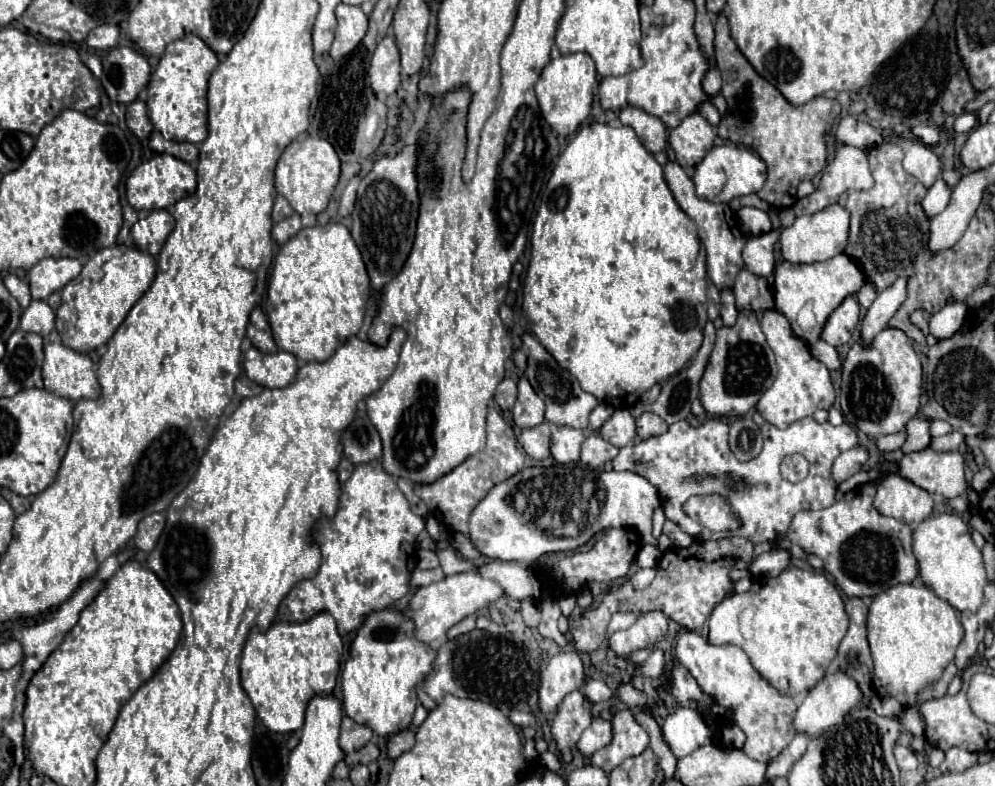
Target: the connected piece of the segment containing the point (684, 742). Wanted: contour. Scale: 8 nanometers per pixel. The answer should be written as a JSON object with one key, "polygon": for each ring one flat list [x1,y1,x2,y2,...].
{"polygon":[[676,709,672,711,662,725,662,733,666,743,670,745,672,753,682,759,696,751,698,747,706,745,712,741,714,731,704,723,700,713,692,709]]}

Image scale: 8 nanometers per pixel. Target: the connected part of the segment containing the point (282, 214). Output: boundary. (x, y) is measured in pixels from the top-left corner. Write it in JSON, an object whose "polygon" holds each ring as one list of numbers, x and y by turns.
{"polygon":[[278,195,276,197,276,201,274,201,273,209,272,209,272,219,274,223,278,223,280,219,286,219,288,215,292,215,294,211,292,211,292,207,290,207,290,203,282,197,282,195]]}

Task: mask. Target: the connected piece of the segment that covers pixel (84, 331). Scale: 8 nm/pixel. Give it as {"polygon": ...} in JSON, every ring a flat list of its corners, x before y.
{"polygon":[[126,245,100,249,82,267,82,273,60,291,62,305,56,311,56,329,62,343,78,353,88,353,104,345,124,321,132,305,148,291,154,275,156,259,146,251]]}

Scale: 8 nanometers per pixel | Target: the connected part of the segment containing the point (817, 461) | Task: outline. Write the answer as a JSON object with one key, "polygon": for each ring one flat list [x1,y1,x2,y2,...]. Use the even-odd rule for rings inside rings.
{"polygon":[[756,415,756,423,764,435,762,453,746,463,740,463,729,446,729,425,720,418,712,418,698,427,678,421,670,425,664,435,644,439,620,449,618,457,612,461,614,471,634,471,644,475,662,495,662,509,666,519,680,525,680,507,692,495,722,495,726,503,732,503,732,513,742,521,736,531,754,543,776,541,786,535,788,525,796,511,806,507,824,509,836,499,836,483,832,483,830,469,834,459,858,445,856,431,844,423,840,427,826,423,816,423,814,417,804,417,794,421,786,429,778,429,772,423],[800,453,810,461,810,473,800,483,790,483,780,477,780,463,786,455]]}

